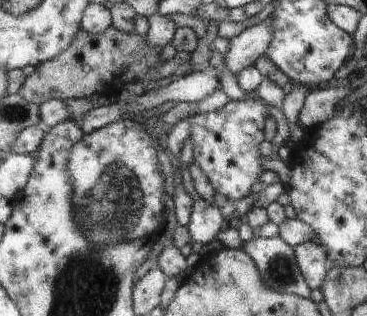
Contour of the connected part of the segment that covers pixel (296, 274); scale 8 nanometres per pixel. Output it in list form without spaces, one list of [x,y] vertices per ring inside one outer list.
[[[279,236],[253,237],[243,248],[253,259],[267,285],[285,294],[310,298],[311,289],[297,264],[293,247]]]

